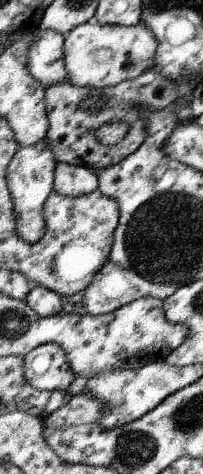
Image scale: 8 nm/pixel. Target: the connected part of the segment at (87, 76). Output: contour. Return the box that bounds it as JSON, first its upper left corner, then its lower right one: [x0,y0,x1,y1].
[65,20,160,91]

